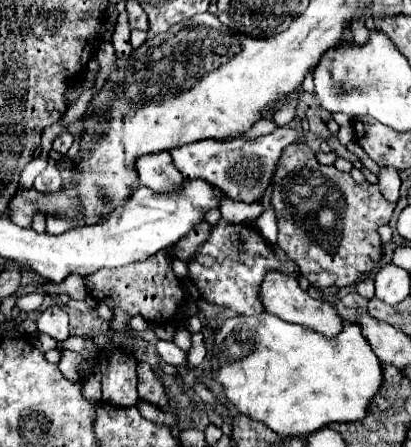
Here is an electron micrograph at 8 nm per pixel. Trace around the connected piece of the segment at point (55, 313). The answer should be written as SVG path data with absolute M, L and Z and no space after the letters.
M53 305L41 313L37 331L51 335L55 341L65 341L69 337L69 315L59 305Z

